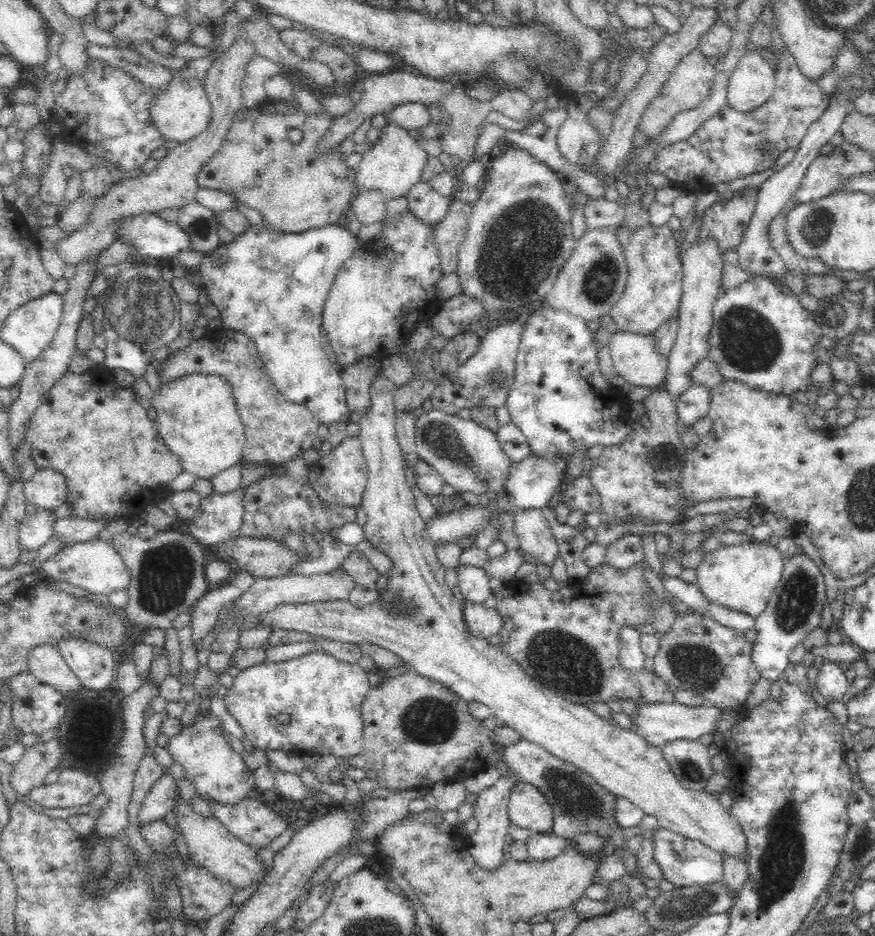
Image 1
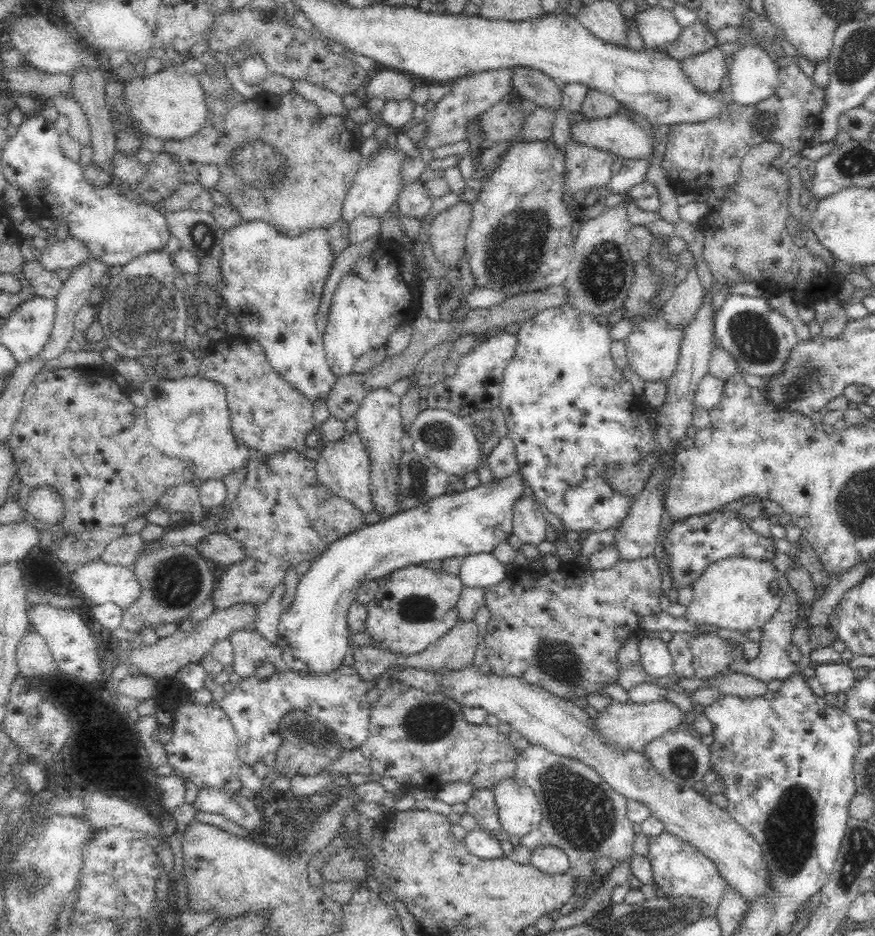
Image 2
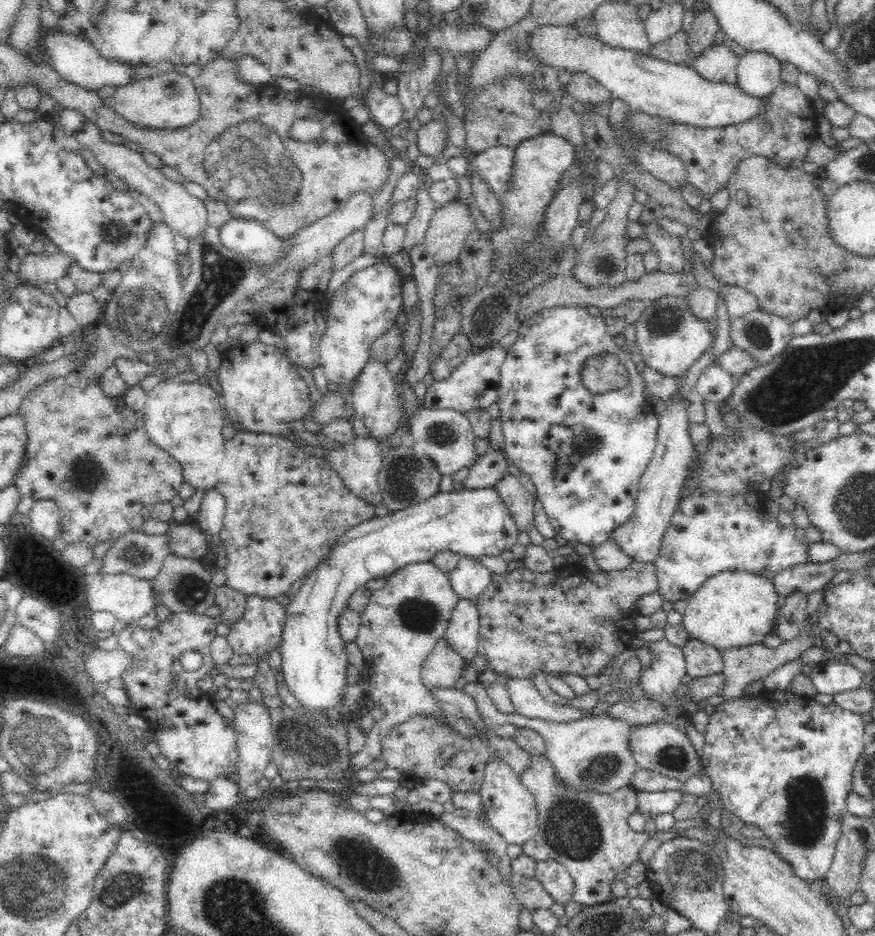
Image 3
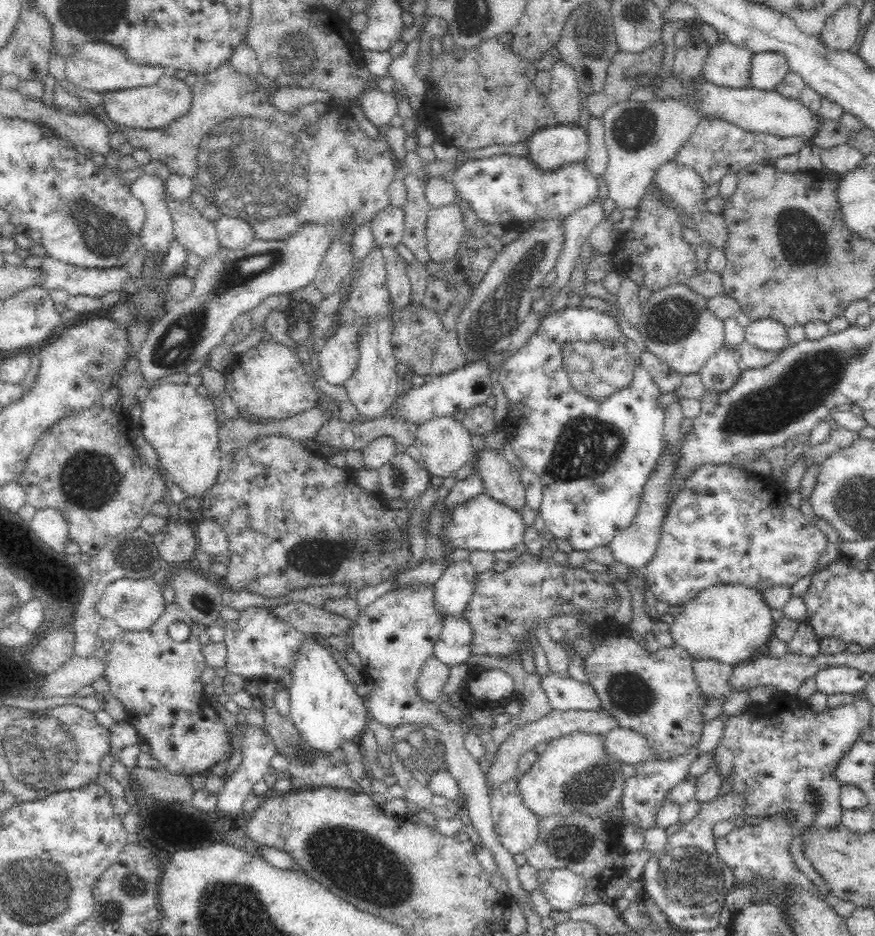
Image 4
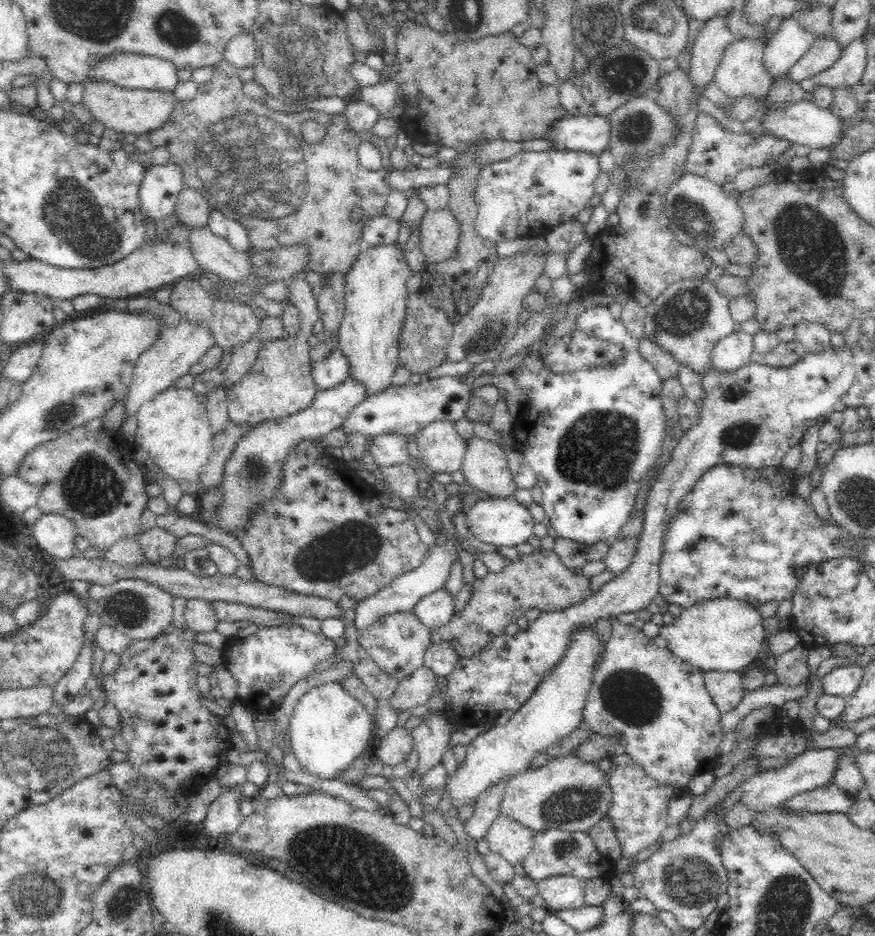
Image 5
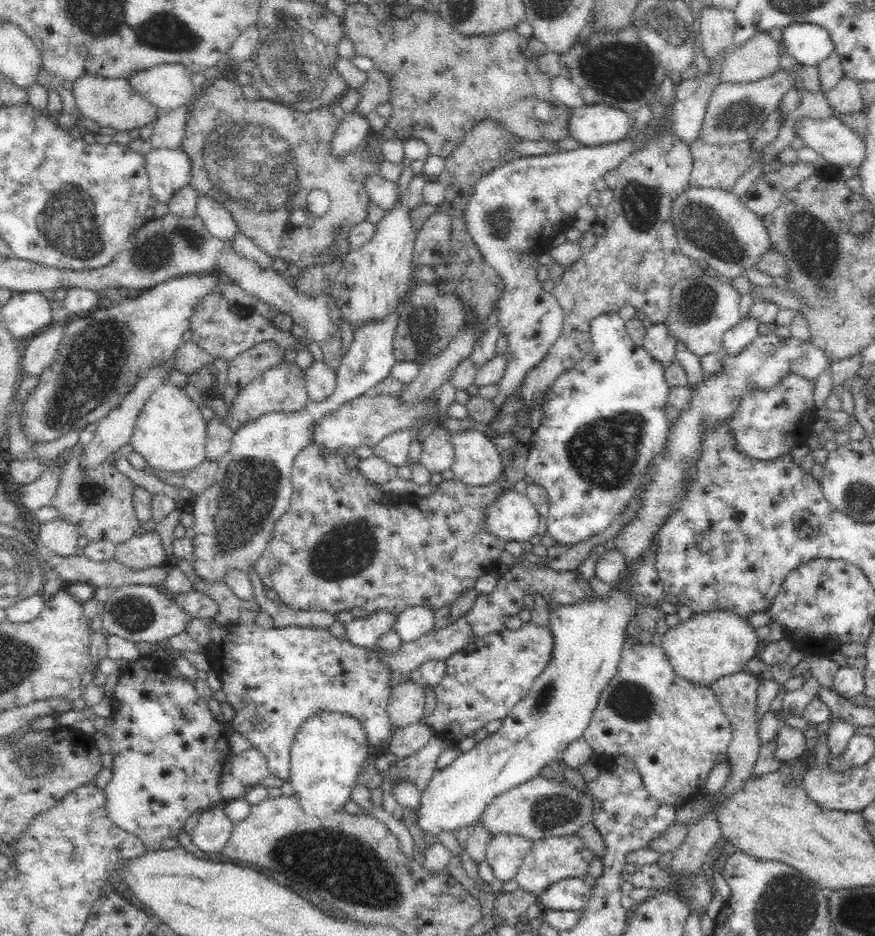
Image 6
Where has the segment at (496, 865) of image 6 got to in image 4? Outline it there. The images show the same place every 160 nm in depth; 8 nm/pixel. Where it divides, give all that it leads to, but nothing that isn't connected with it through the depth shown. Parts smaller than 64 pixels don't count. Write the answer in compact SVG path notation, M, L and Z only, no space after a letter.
M517 780L490 794L491 820L501 846L513 856L536 844L539 819L522 803Z

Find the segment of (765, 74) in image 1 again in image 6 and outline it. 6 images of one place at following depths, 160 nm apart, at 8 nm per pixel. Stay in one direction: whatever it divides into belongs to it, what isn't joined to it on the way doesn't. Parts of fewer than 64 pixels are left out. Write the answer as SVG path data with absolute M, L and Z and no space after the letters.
M811 22L792 23L783 29L781 54L787 50L800 65L817 66L833 52L834 43L823 26Z

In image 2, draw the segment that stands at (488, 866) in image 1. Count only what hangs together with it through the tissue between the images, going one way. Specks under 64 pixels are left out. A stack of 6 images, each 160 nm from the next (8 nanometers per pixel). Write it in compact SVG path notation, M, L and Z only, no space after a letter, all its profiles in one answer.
M492 789L475 790L471 798L466 800L466 814L474 816L483 830L489 834L496 835L504 832L498 819Z

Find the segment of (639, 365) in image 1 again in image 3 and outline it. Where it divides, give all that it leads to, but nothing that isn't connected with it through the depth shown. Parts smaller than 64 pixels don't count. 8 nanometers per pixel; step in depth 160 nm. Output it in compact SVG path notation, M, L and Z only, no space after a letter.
M664 296L646 305L646 309L635 322L635 342L648 368L680 378L704 356L704 352L714 346L716 333L710 323L692 315L686 297Z

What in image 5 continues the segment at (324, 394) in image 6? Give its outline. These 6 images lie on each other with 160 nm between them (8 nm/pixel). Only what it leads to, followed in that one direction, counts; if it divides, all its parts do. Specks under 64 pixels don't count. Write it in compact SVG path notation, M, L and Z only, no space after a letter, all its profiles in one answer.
M338 349L311 364L311 376L317 390L332 389L349 376L349 362Z

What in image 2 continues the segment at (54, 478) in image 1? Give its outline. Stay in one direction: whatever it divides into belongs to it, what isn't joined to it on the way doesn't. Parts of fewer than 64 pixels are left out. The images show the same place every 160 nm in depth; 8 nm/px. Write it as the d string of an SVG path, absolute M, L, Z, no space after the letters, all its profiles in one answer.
M52 487L35 488L31 490L27 498L26 510L37 521L42 521L48 527L61 521L64 516L64 509L62 497Z

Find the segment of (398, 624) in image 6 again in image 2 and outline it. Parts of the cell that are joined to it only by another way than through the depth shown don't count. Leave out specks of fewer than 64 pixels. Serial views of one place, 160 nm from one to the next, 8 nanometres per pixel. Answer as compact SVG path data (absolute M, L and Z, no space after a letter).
M491 552L469 554L461 560L458 577L464 588L482 588L501 582L507 569Z

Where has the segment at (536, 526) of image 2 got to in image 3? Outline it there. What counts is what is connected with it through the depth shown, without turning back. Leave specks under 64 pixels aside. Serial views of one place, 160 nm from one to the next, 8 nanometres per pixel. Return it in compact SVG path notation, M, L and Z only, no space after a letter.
M506 472L493 489L500 495L502 501L509 510L509 517L514 519L519 528L529 531L534 526L534 511L532 510L532 494L528 493L524 485L518 481L518 477Z

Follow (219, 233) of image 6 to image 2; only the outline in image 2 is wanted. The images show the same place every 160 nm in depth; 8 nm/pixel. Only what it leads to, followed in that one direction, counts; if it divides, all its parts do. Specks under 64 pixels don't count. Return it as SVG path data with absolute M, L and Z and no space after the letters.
M242 221L240 224L233 226L232 228L225 231L222 241L222 253L221 253L221 275L223 276L223 281L219 286L219 293L221 297L230 308L230 313L238 319L242 330L244 330L245 337L256 340L264 349L268 361L272 364L272 367L276 369L276 372L280 374L280 377L292 387L296 388L297 392L304 395L308 400L314 401L316 398L324 398L328 396L331 389L336 383L337 377L332 373L329 365L326 361L325 347L323 346L323 336L318 332L316 327L316 315L320 305L320 297L322 296L322 290L324 290L324 283L330 274L330 270L333 266L334 256L330 251L330 246L328 245L328 237L325 228L317 228L312 230L307 230L302 234L296 235L295 237L289 237L288 235L282 234L277 231L271 224L264 221Z

